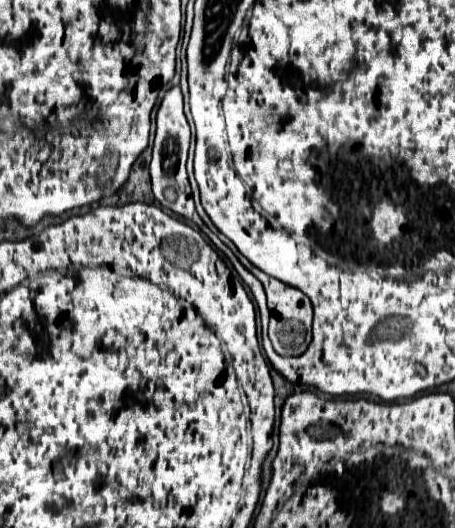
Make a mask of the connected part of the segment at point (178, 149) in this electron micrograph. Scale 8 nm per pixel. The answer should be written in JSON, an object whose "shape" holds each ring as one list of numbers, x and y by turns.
{"shape":[[176,85,176,87,166,91,166,95,158,107,158,113,156,113,156,139,154,139,154,153,152,153,152,161,150,161,152,191,154,191,154,197,160,205,164,205,170,211,182,215,184,219,190,219,192,223,196,223,214,243,214,233,208,231,208,227,202,223,202,219,198,217,198,213,194,209,192,191,190,191,190,183,188,183,188,175,186,175,188,145,190,145,190,127,188,127,188,121,184,115,182,91]]}

